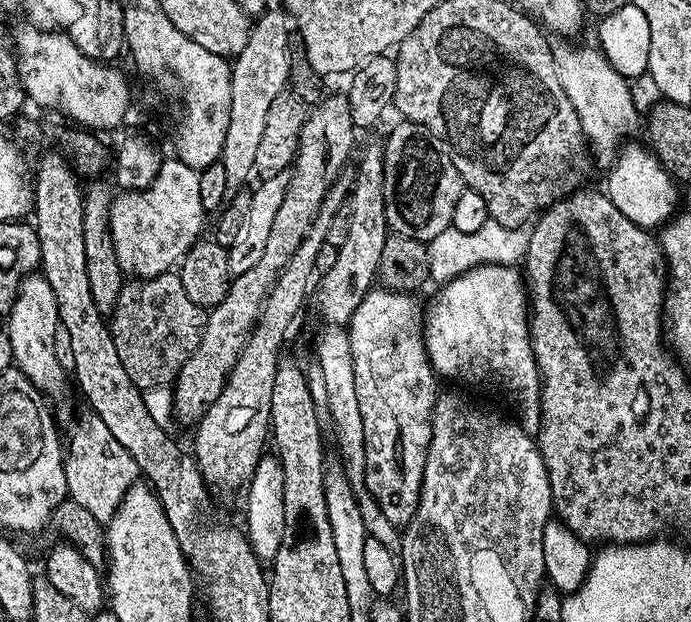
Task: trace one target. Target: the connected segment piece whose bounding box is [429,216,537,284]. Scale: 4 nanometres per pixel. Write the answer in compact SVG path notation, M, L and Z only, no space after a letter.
M531 216L524 225L506 228L489 218L481 229L472 234L466 234L457 228L447 228L430 242L429 275L433 283L445 284L454 276L475 268L477 264L510 264L517 265L523 261L526 250L529 249L530 238L537 217Z

